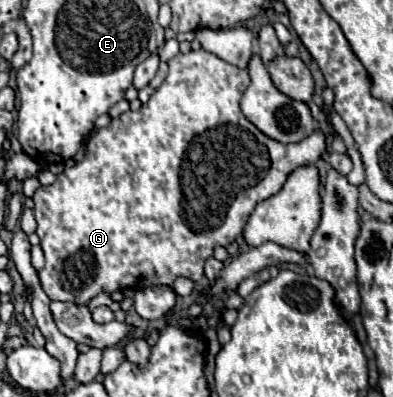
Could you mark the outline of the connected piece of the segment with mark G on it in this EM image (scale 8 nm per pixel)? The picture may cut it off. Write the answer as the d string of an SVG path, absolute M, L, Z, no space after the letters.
M192 50L188 54L176 54L168 64L170 64L170 72L168 72L166 80L162 82L160 88L154 90L150 100L140 110L136 110L136 112L128 110L122 116L114 118L110 122L110 126L100 128L94 134L94 138L88 142L86 158L82 162L66 168L62 174L58 174L54 184L40 186L36 190L36 194L32 196L32 200L34 200L32 212L34 212L36 224L38 224L36 234L40 238L40 246L42 246L44 258L46 258L46 266L40 272L40 282L42 282L42 290L48 294L50 300L88 304L100 292L112 294L112 292L124 290L124 288L140 290L140 288L146 288L146 286L162 286L162 284L172 286L178 276L190 278L194 282L202 280L204 260L214 254L216 246L226 248L230 242L234 242L236 238L242 236L242 228L244 228L250 212L258 204L258 200L266 200L272 194L276 194L282 188L282 184L286 182L286 176L294 168L298 168L302 164L314 164L322 156L326 146L332 142L332 136L328 134L328 130L318 130L318 128L308 138L294 142L294 144L282 144L282 142L262 134L250 120L246 120L246 116L240 110L240 98L250 84L248 72L220 60L218 56L214 56L206 50Z

